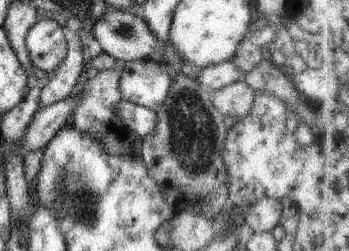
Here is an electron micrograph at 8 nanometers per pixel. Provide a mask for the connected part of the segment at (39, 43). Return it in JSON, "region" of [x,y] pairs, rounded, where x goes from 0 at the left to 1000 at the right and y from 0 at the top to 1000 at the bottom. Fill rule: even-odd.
{"region":[[[103,84],[74,131],[72,179],[95,263],[129,287],[152,283],[189,223],[186,116],[160,84]]]}

